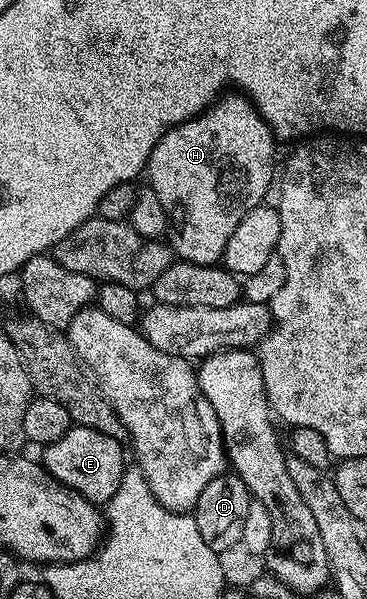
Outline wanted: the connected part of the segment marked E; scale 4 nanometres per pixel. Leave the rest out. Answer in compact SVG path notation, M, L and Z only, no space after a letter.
M73 425L63 435L63 439L55 439L55 443L44 446L39 460L45 470L60 485L66 485L79 495L94 503L108 503L111 495L119 491L119 483L127 468L127 453L121 450L122 442L111 435L103 435L103 431Z

